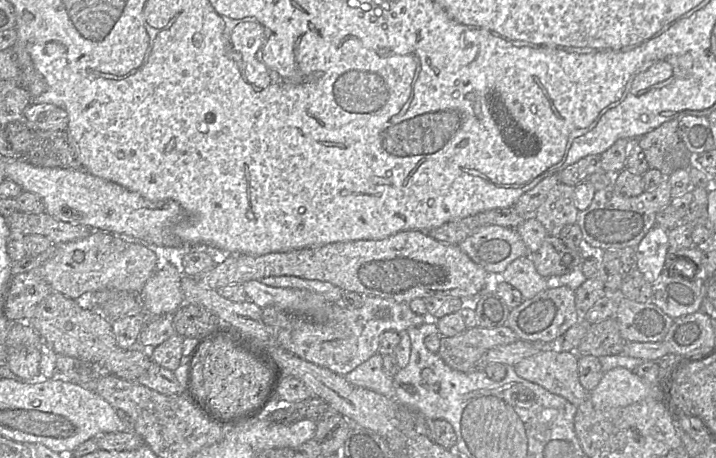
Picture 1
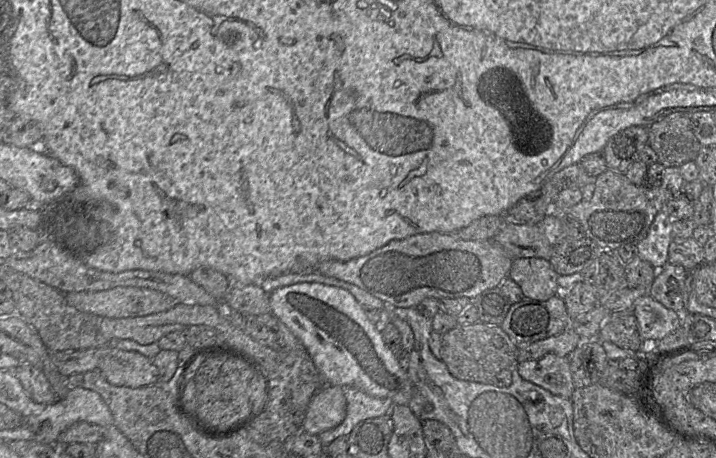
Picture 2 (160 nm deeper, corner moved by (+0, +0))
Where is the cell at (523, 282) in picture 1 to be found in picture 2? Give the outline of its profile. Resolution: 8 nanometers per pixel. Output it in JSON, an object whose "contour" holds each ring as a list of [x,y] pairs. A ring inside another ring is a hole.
{"contour":[[[538,257],[513,259],[508,273],[508,278],[520,286],[524,298],[544,301],[561,293],[558,277],[550,262]]]}

